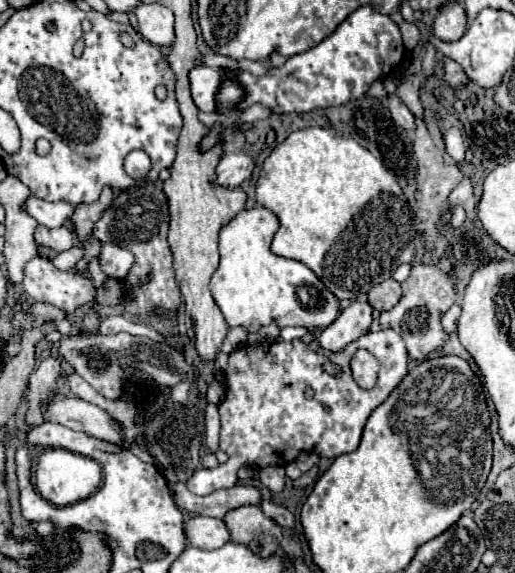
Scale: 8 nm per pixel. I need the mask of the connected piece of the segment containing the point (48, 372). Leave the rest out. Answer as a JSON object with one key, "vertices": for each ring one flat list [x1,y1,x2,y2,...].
{"vertices":[[43,359,41,365,29,379,29,411,25,421,29,425,45,423,45,409,41,409,41,401,49,397,49,393,57,393,57,379,61,377,61,365,55,359]]}

